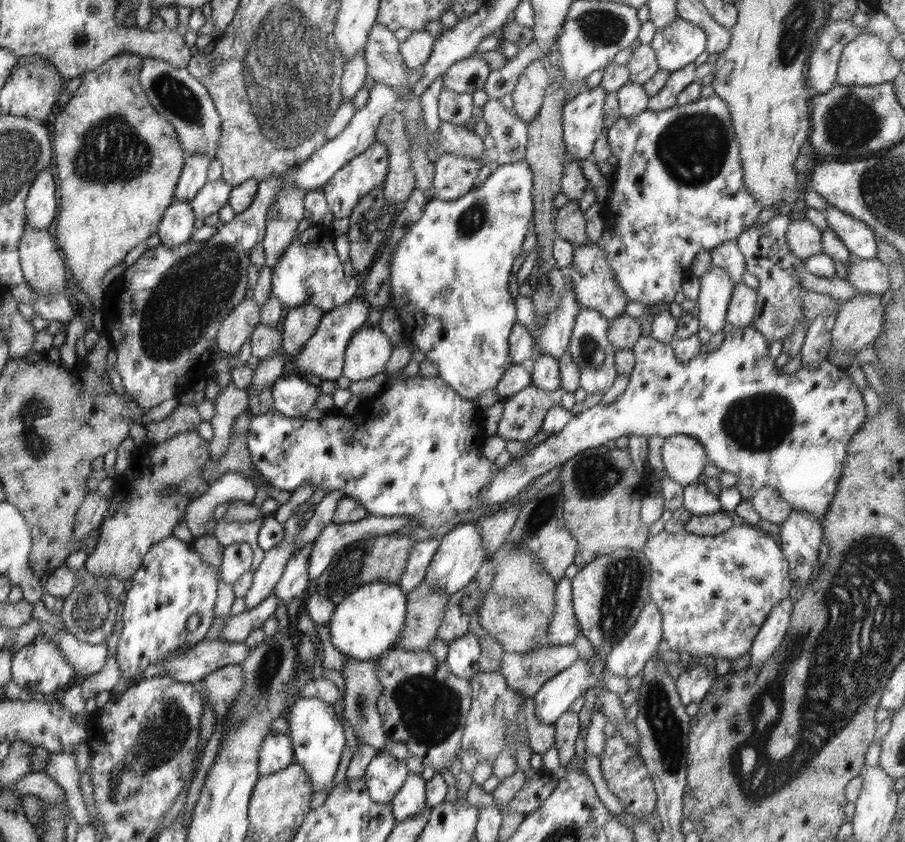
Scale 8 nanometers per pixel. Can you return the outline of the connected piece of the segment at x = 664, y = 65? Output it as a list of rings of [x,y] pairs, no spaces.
[[[678,17],[667,27],[659,28],[650,45],[660,70],[670,74],[694,64],[698,56],[707,51],[708,38],[702,28]]]

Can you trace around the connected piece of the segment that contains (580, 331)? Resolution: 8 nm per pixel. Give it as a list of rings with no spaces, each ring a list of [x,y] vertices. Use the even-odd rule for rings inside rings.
[[[581,307],[567,352],[572,355],[573,361],[578,365],[580,388],[584,388],[587,394],[593,392],[606,394],[607,390],[610,390],[610,387],[615,383],[614,379],[619,375],[614,360],[617,349],[608,340],[608,327],[609,320],[600,314],[598,309]]]

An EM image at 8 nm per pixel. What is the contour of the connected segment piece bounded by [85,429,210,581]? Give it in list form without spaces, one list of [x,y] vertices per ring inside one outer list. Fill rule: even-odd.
[[[198,430],[178,433],[170,439],[156,445],[146,445],[138,439],[136,453],[132,453],[131,464],[124,474],[118,474],[115,478],[115,485],[111,487],[113,501],[106,511],[104,520],[97,532],[96,547],[87,556],[85,567],[95,575],[116,576],[120,581],[131,579],[142,566],[145,556],[149,551],[162,540],[172,536],[174,527],[178,520],[183,519],[187,504],[201,494],[204,494],[209,484],[203,480],[202,472],[208,462],[208,443],[200,438]],[[174,486],[176,488],[168,497],[162,495],[162,488]]]

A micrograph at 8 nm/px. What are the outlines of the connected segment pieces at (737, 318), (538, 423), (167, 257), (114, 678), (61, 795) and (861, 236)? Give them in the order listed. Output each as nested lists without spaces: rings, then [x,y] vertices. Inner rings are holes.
[[[744,282],[735,285],[727,308],[728,328],[742,328],[752,325],[756,303],[756,289],[748,287]]]
[[[531,384],[503,400],[504,412],[498,424],[497,436],[504,440],[528,442],[540,432],[544,416],[550,408],[560,406],[572,411],[575,404],[574,393],[562,388],[544,392]]]
[[[375,83],[370,88],[368,100],[355,112],[349,125],[336,138],[323,144],[310,158],[293,166],[283,176],[259,182],[250,208],[237,214],[230,222],[220,224],[218,232],[212,238],[202,242],[190,240],[172,248],[163,245],[148,248],[133,265],[112,281],[109,290],[105,292],[102,309],[105,332],[112,349],[116,350],[116,370],[120,373],[125,392],[134,397],[145,412],[168,399],[184,395],[188,390],[194,390],[197,382],[206,377],[206,369],[211,366],[211,358],[216,350],[215,338],[221,322],[245,299],[250,252],[256,244],[263,241],[267,212],[274,206],[274,200],[278,200],[277,192],[282,187],[302,187],[306,192],[323,187],[345,164],[377,142],[376,130],[386,113],[392,110],[402,113],[407,107],[407,98],[401,97],[394,87],[384,83]]]
[[[113,631],[111,636],[106,640],[107,657],[104,666],[92,676],[86,678],[82,683],[82,698],[87,700],[91,693],[99,693],[101,691],[111,691],[121,679],[120,669],[116,664],[115,651],[119,642],[120,634]]]
[[[33,771],[22,780],[14,784],[20,797],[26,794],[34,794],[45,802],[61,802],[65,800],[65,792],[45,772]]]
[[[827,206],[822,212],[828,226],[852,255],[864,260],[876,259],[876,233],[870,226],[834,207]]]

